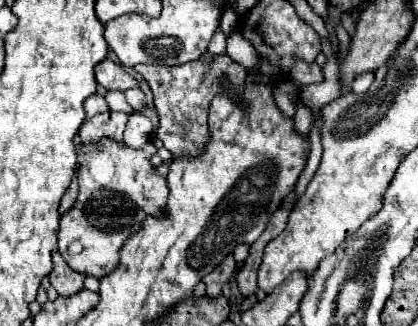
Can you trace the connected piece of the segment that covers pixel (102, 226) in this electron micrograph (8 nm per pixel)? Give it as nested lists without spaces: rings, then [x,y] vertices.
[[[112,138],[78,146],[80,192],[72,210],[60,218],[58,230],[58,252],[72,270],[98,280],[104,278],[118,266],[122,244],[140,230],[146,216],[164,216],[170,190],[166,178],[150,162],[156,152],[152,142],[146,142],[142,148],[130,148]]]

